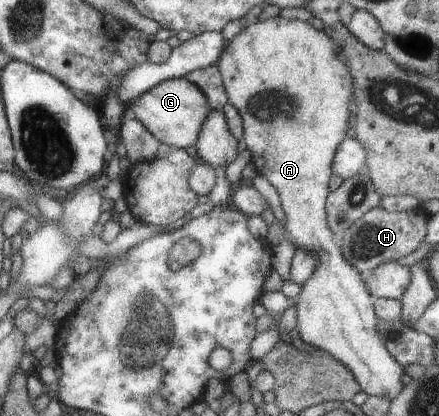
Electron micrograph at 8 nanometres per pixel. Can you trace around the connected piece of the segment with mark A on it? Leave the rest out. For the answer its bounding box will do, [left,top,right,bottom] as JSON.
[215,16,404,400]

